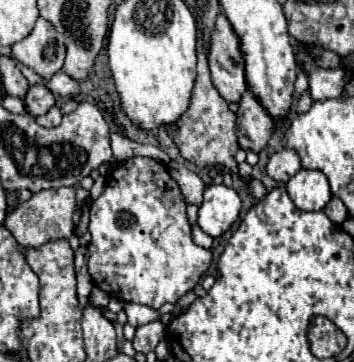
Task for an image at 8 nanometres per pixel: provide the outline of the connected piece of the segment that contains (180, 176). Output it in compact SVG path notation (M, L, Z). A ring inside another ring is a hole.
M170 161L168 165L168 173L172 175L172 179L178 183L186 203L194 203L194 205L200 205L200 199L202 199L202 191L204 191L204 183L202 179L190 171L188 167L184 167L182 163L176 163L176 161Z

